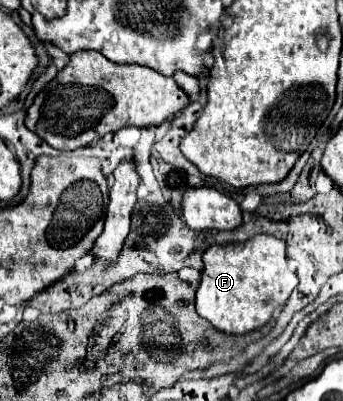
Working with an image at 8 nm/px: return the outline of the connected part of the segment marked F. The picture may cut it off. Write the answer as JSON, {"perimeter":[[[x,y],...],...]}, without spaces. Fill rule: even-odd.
{"perimeter":[[[257,235],[247,243],[211,245],[203,255],[203,279],[197,289],[197,313],[215,329],[245,335],[261,329],[279,305],[285,305],[299,279],[287,267],[287,245],[269,235]]]}

